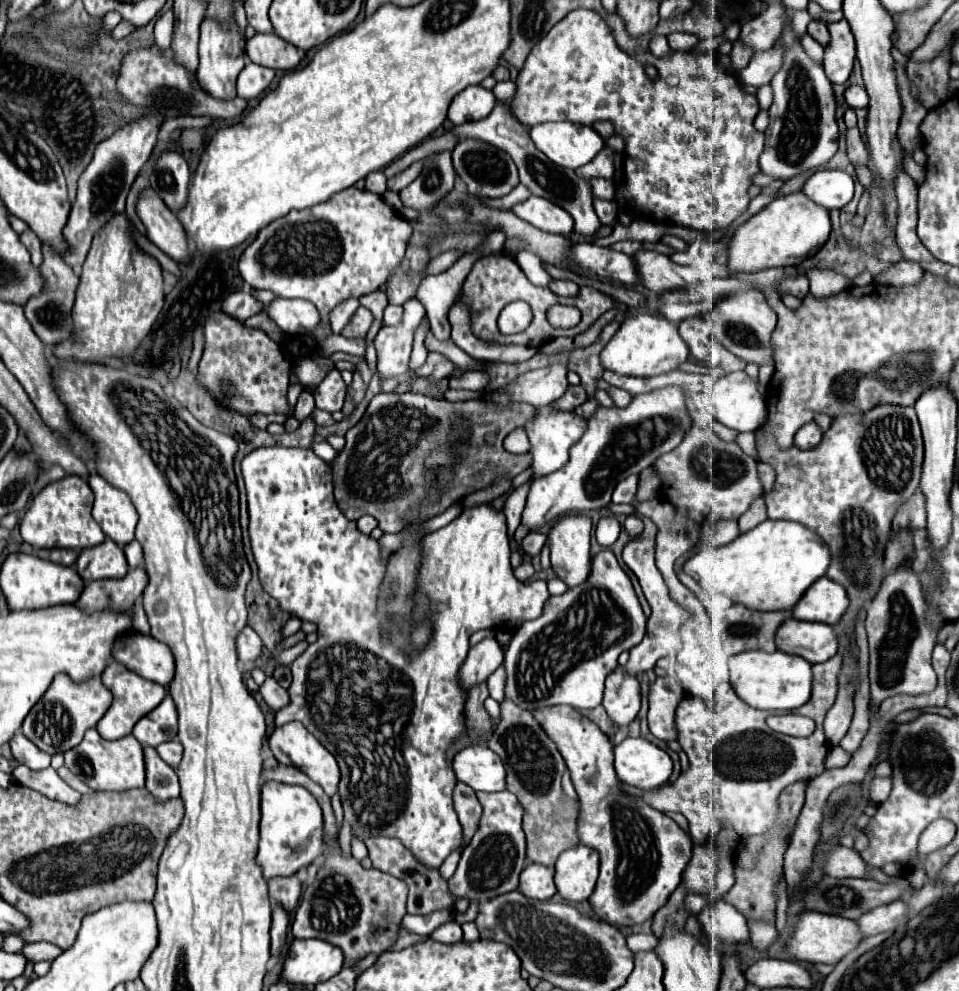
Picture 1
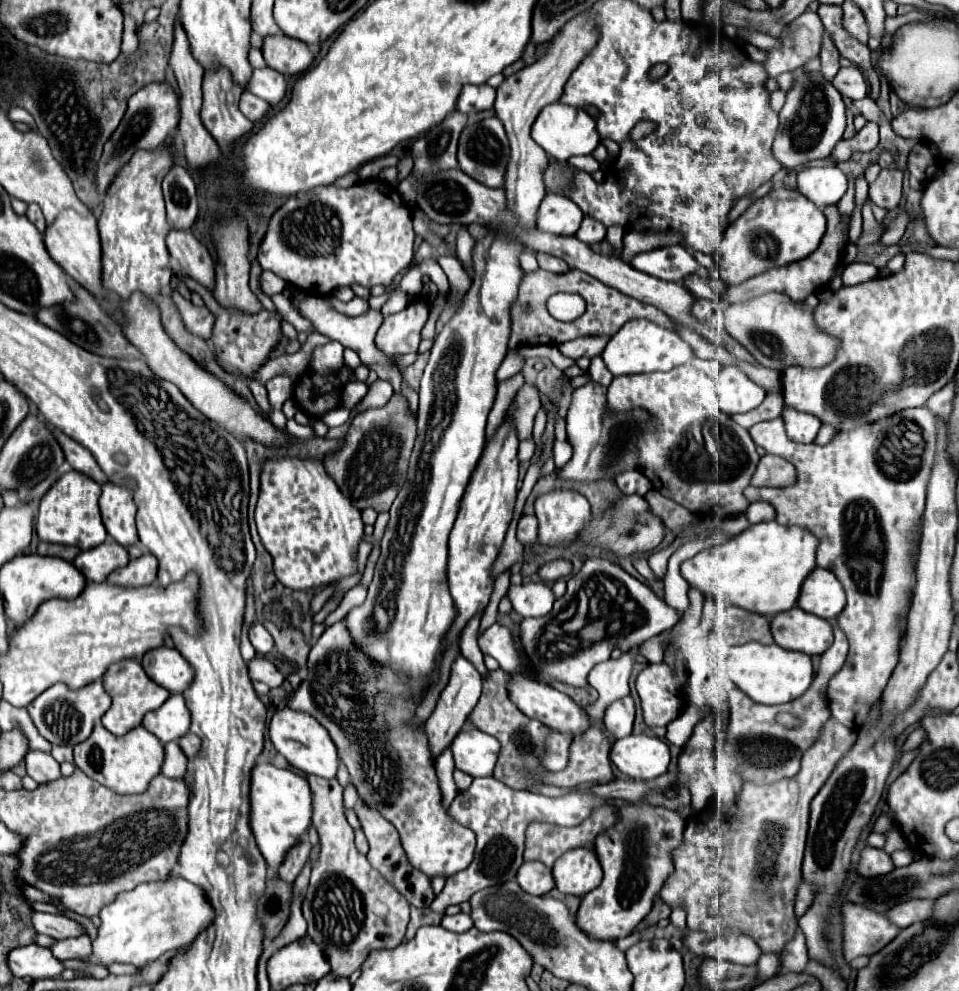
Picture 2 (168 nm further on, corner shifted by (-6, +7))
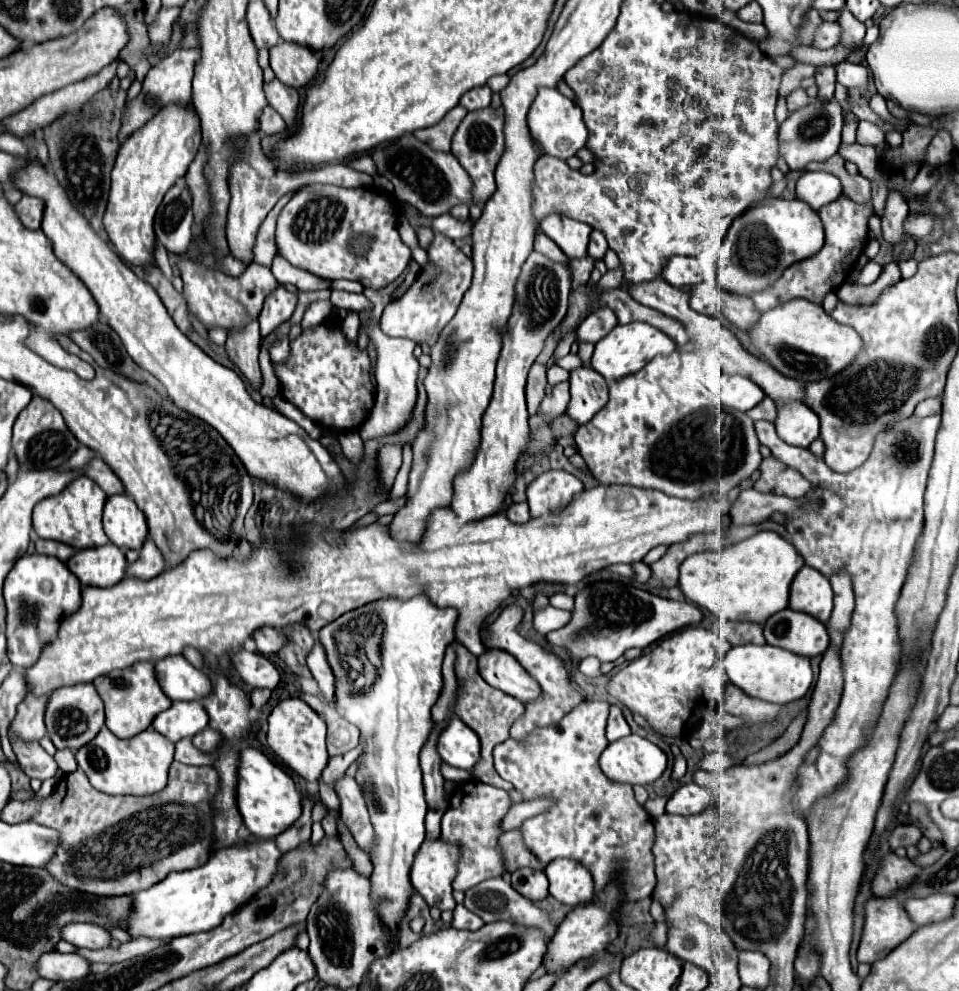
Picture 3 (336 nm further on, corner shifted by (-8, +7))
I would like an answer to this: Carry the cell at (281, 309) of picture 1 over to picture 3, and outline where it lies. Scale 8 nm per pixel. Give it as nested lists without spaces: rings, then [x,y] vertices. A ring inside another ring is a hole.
[[[365,321],[369,339],[377,347],[377,365],[375,365],[375,379],[377,379],[377,397],[375,397],[375,409],[367,423],[359,429],[359,435],[363,441],[385,437],[391,433],[401,431],[413,415],[415,403],[417,403],[417,371],[419,363],[413,357],[415,343],[411,339],[393,339],[379,331],[379,321]]]

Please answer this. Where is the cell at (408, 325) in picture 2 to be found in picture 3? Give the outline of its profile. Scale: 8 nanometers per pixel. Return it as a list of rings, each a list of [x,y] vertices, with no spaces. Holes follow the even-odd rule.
[[[439,231],[433,233],[433,241],[427,247],[427,263],[421,267],[415,283],[409,287],[409,291],[389,303],[381,315],[381,331],[391,337],[407,337],[415,341],[417,345],[433,345],[439,337],[439,331],[451,321],[455,315],[463,293],[469,289],[473,277],[473,261],[455,247],[453,239],[447,239],[445,235],[439,235]]]

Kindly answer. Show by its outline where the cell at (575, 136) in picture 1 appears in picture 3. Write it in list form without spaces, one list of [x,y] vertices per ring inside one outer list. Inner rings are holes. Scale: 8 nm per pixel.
[[[551,87],[537,91],[537,97],[531,103],[531,109],[527,113],[527,125],[529,125],[533,139],[541,143],[545,153],[559,157],[559,159],[573,157],[581,147],[585,147],[585,141],[587,141],[587,127],[583,123],[579,105],[563,97],[557,89],[551,89]]]

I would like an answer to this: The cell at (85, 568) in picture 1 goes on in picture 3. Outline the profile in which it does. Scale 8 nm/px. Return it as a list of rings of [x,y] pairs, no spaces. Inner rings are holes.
[[[107,543],[103,547],[77,551],[67,561],[67,567],[79,579],[81,585],[111,587],[125,577],[127,559],[119,547]]]

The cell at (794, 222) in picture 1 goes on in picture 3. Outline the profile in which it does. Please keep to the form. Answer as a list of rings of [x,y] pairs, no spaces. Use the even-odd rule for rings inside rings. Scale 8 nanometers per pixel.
[[[769,197],[761,203],[751,205],[729,227],[717,259],[717,285],[723,291],[731,291],[733,295],[751,295],[753,291],[765,291],[767,287],[771,287],[771,283],[775,283],[775,279],[779,279],[779,275],[783,275],[787,267],[815,255],[821,247],[823,247],[823,223],[817,211],[813,211],[807,203],[799,199],[787,201],[781,197]]]

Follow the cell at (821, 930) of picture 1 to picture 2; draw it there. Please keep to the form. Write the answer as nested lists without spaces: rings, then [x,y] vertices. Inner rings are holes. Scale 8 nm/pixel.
[[[843,903],[841,905],[841,917],[843,917],[843,957],[845,961],[851,961],[859,955],[873,955],[881,947],[885,947],[889,941],[895,939],[899,933],[899,927],[895,927],[883,913],[867,911],[861,905],[855,903]]]

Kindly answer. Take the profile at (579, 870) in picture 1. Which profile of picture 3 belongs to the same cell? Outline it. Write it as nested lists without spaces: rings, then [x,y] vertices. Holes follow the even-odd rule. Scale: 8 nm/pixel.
[[[555,859],[545,867],[549,893],[565,905],[581,905],[593,899],[593,877],[581,863],[571,859]]]

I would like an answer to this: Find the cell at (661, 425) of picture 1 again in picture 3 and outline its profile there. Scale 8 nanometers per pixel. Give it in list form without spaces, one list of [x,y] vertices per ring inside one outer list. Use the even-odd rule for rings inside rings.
[[[579,367],[569,373],[571,383],[571,401],[567,413],[579,423],[585,425],[589,417],[593,417],[601,405],[609,399],[609,389],[605,379],[595,373],[591,367]]]

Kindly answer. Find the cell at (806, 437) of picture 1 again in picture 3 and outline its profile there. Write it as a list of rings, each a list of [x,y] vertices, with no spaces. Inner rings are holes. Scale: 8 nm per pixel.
[[[799,401],[777,405],[779,415],[775,419],[777,435],[795,447],[809,447],[819,437],[819,417]]]

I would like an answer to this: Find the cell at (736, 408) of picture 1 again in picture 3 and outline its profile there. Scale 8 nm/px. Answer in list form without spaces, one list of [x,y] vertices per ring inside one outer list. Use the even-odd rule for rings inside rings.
[[[743,375],[727,377],[727,383],[723,385],[723,391],[721,391],[723,405],[739,409],[739,411],[749,411],[763,397],[765,393],[761,391],[761,387]]]

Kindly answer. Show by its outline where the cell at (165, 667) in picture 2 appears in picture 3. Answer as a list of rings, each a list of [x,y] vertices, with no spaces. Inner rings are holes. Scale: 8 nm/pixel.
[[[183,655],[157,661],[155,673],[163,693],[167,693],[171,701],[201,701],[213,689],[209,675],[195,669]]]

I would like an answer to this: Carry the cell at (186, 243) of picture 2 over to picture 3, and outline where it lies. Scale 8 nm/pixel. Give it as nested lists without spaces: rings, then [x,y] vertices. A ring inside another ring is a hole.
[[[179,259],[181,279],[183,279],[183,295],[187,299],[189,313],[203,323],[205,331],[213,327],[221,327],[225,331],[233,331],[239,327],[245,327],[251,319],[255,319],[261,313],[263,299],[277,287],[277,279],[273,277],[271,269],[259,263],[251,263],[243,275],[229,277],[219,271],[211,271],[199,261]]]

